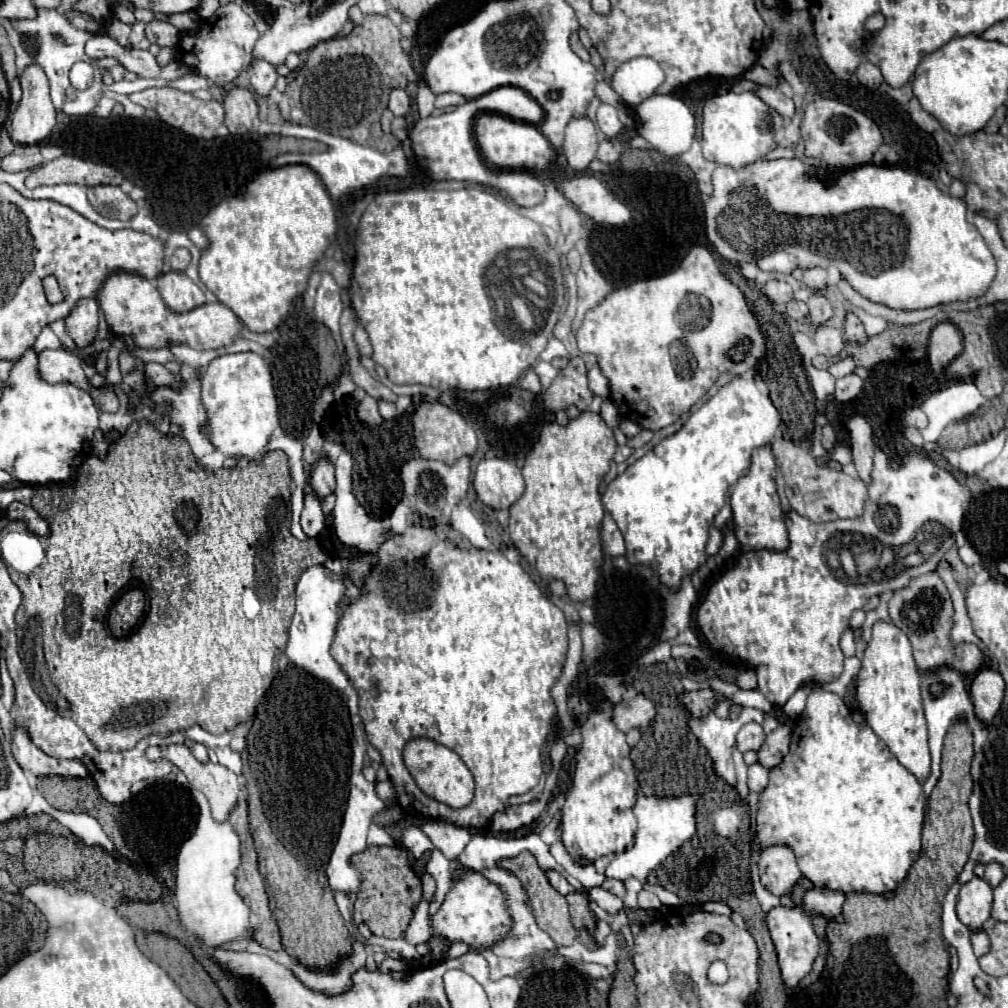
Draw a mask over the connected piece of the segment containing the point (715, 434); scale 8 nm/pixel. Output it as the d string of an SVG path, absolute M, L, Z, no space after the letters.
M734 376L716 392L716 396L712 396L688 418L680 432L662 440L654 450L628 466L624 474L616 476L608 484L602 504L612 514L624 536L628 560L632 564L650 564L664 584L678 588L682 576L688 576L706 560L704 546L708 540L708 528L724 504L728 486L746 474L752 450L768 444L778 426L780 412L774 408L772 400L760 388L756 378Z

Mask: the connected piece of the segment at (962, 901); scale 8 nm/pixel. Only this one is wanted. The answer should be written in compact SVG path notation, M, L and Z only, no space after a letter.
M974 876L970 882L962 884L962 890L958 894L956 912L958 918L970 928L978 930L984 926L984 922L990 918L992 910L992 886L984 880Z

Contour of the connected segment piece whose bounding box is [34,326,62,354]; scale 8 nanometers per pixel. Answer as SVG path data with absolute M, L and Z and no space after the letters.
M46 326L46 328L40 332L40 336L36 338L36 342L34 342L34 352L40 354L40 352L46 350L46 348L62 348L60 340L56 338L56 334L54 334L48 326Z

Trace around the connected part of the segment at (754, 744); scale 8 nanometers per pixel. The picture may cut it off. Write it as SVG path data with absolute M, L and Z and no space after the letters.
M750 722L746 726L742 726L742 730L738 732L736 736L736 742L738 742L738 750L744 754L748 750L760 750L760 746L764 744L766 740L766 734L762 730L762 726L758 726L756 722Z

